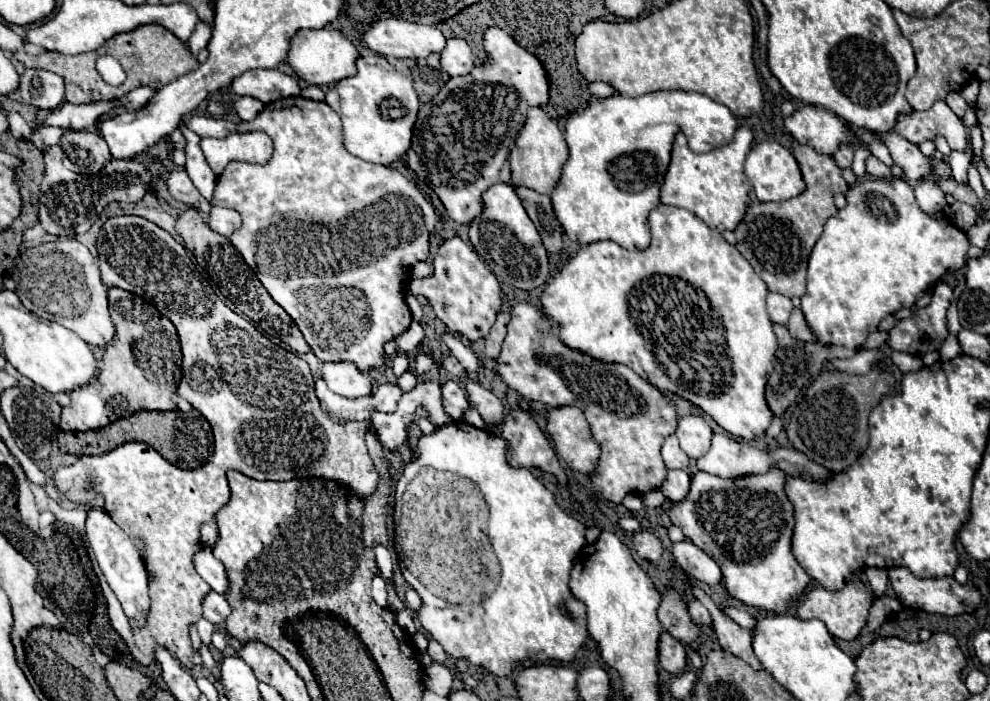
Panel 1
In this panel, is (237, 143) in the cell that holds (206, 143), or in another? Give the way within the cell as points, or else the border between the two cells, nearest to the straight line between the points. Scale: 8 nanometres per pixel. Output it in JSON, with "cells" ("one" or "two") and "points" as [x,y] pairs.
{"cells":"one","points":[[231,152]]}

